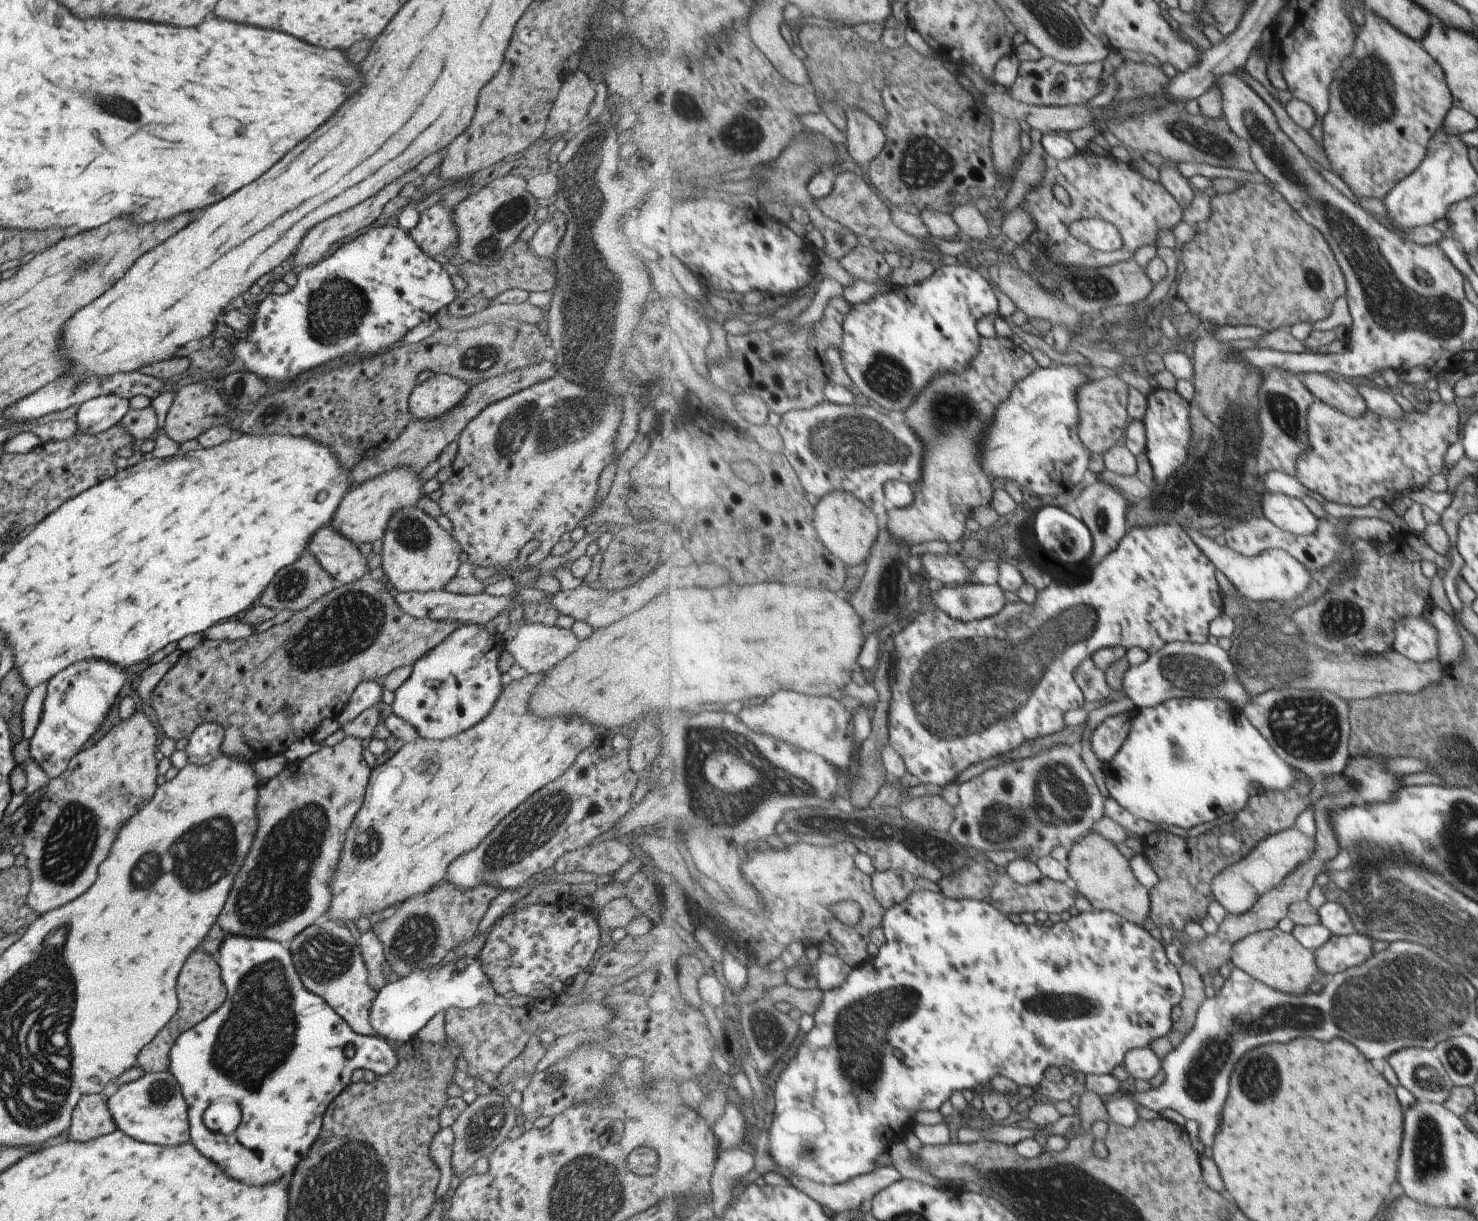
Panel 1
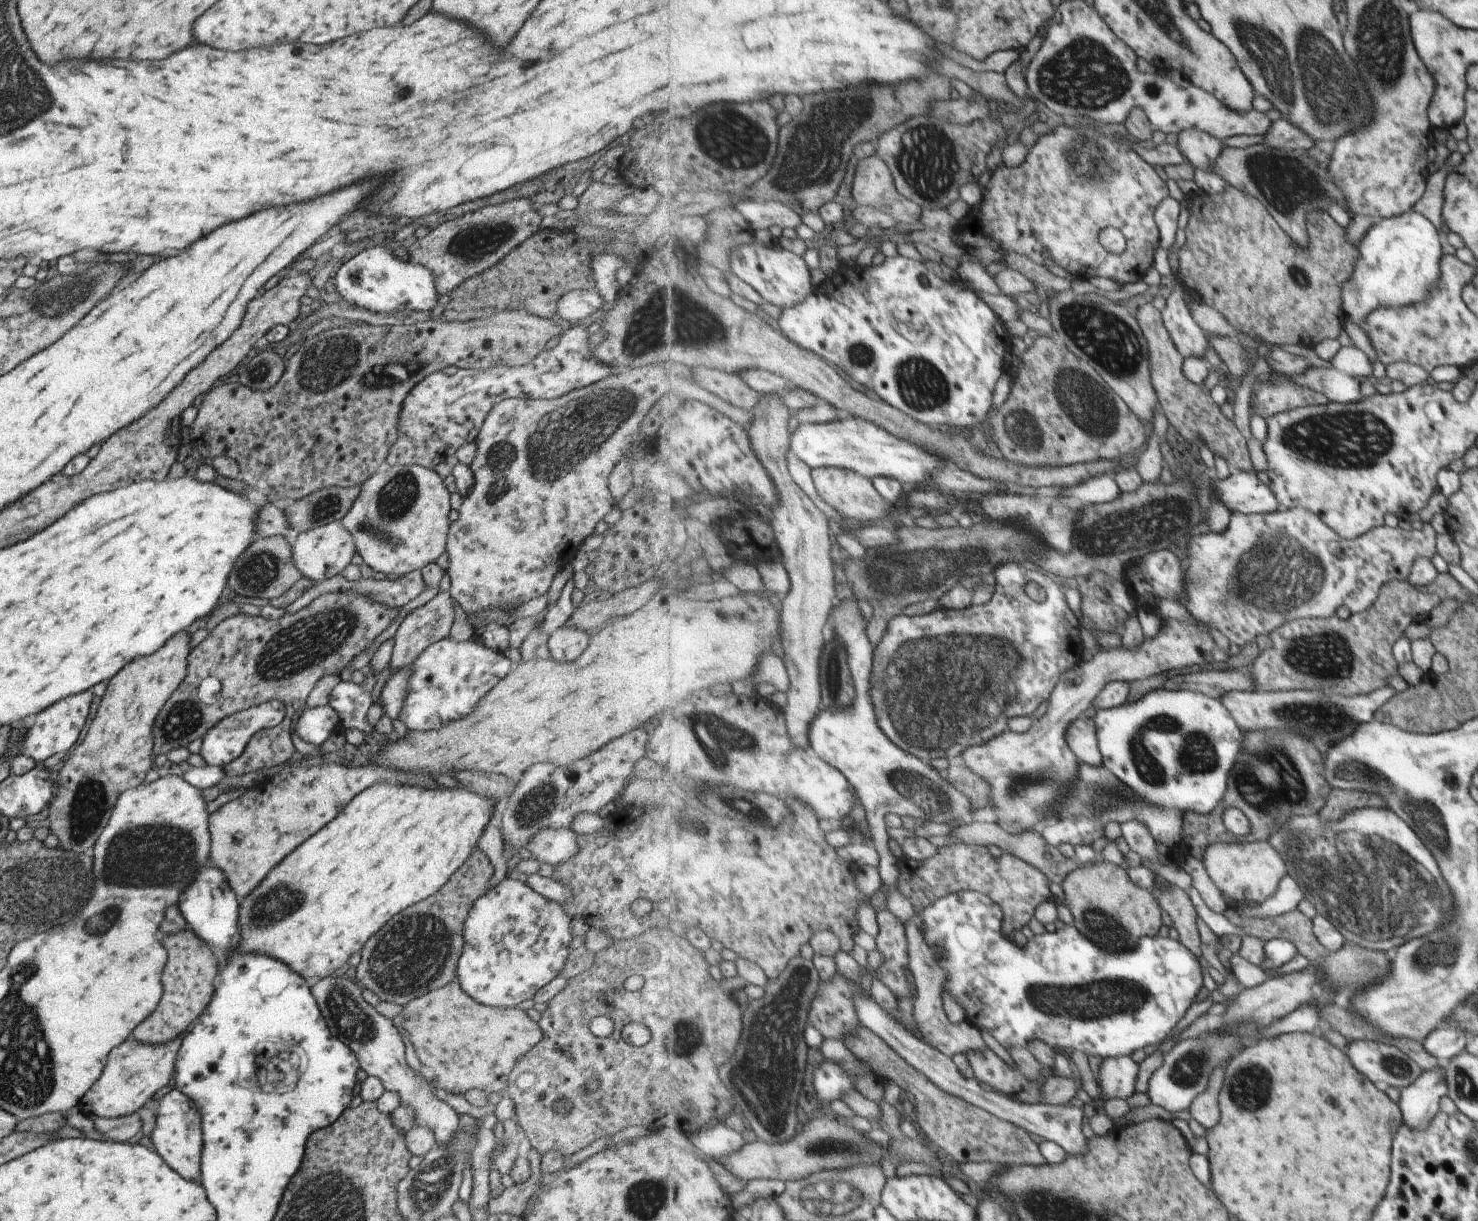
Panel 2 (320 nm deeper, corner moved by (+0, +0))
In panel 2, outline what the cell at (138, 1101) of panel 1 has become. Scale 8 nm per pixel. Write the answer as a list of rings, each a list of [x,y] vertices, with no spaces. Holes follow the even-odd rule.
[[[180,1089],[169,1092],[162,1098],[158,1108],[157,1122],[150,1137],[156,1152],[166,1164],[190,1181],[201,1178],[203,1147],[202,1117],[197,1106]]]

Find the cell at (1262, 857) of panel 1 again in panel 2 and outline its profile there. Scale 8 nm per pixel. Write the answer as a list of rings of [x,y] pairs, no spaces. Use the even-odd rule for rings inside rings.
[[[1268,841],[1216,843],[1206,849],[1205,865],[1214,882],[1230,897],[1263,903],[1280,890],[1281,882],[1288,876],[1288,863],[1282,857],[1282,853],[1280,854]]]

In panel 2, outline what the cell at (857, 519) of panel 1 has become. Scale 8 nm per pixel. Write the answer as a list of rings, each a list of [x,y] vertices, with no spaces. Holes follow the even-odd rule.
[[[824,467],[813,469],[812,476],[821,498],[844,515],[850,523],[869,525],[871,520],[892,515],[894,511],[892,504],[884,498],[874,481],[858,471],[840,467]]]

